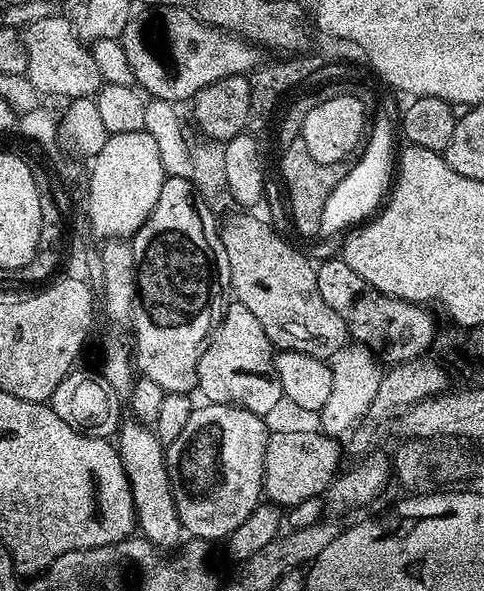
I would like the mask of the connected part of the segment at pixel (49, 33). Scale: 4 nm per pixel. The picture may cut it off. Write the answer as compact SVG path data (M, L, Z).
M42 16L24 28L28 50L28 70L25 76L43 97L90 98L102 88L104 81L96 58L80 39L76 28L75 32L73 26L62 16Z

